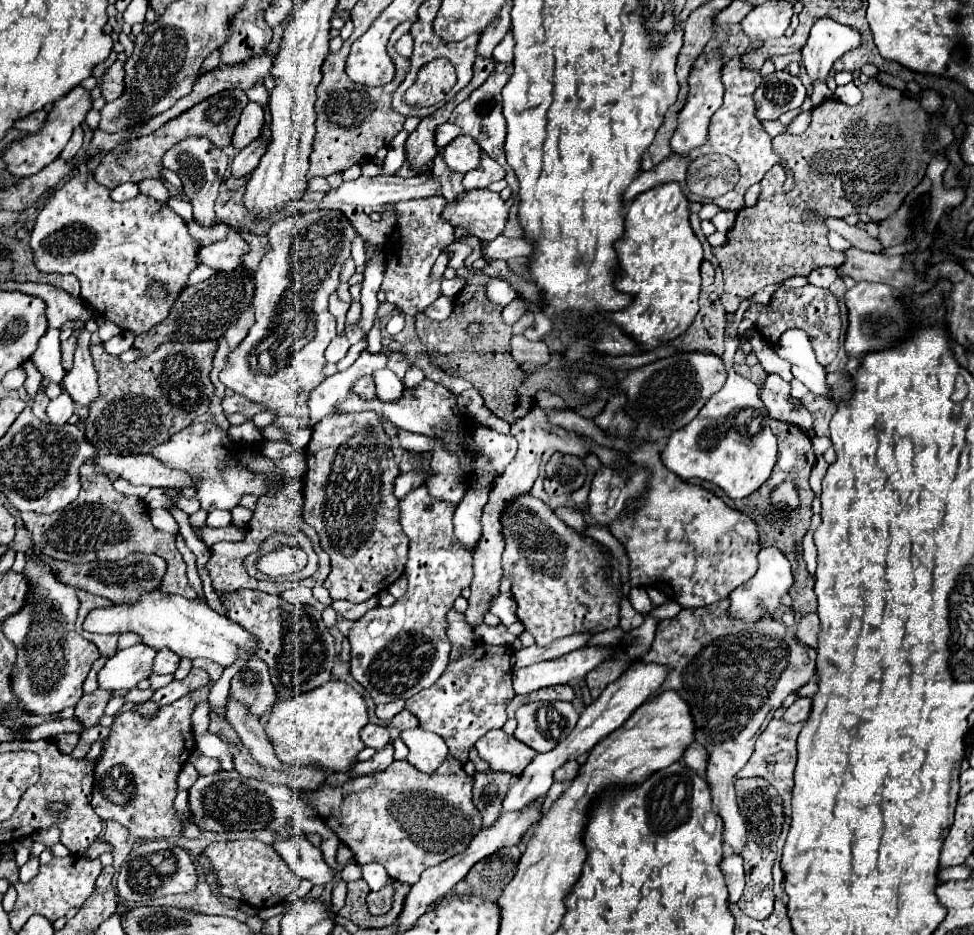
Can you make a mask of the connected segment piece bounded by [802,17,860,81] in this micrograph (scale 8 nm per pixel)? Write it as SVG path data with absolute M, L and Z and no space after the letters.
M830 17L818 19L802 49L802 61L810 79L824 81L834 61L842 57L846 51L856 49L858 45L860 45L860 37L854 29L840 25Z

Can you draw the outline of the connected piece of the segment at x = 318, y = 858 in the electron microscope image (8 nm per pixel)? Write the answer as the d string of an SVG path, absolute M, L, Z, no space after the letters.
M298 833L288 841L274 841L272 847L282 855L298 879L308 879L312 885L326 885L334 879L334 869L326 865L322 851L314 847L304 833Z

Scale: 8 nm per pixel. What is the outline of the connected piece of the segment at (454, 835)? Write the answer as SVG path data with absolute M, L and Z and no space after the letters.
M452 755L434 773L422 773L408 761L394 761L382 773L356 777L338 789L322 785L316 793L306 793L304 797L338 839L352 849L358 863L380 863L394 881L408 885L414 885L424 869L462 853L482 829L482 817L472 801L472 777L464 773L462 763Z

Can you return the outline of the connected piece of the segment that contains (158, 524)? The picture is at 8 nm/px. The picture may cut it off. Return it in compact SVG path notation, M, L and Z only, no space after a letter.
M152 509L150 511L150 519L152 519L152 525L156 529L166 531L166 533L172 533L172 535L178 533L178 523L174 521L174 517L166 509Z

